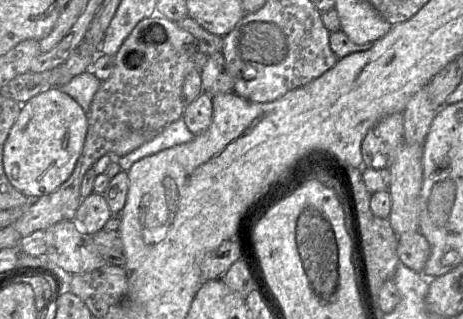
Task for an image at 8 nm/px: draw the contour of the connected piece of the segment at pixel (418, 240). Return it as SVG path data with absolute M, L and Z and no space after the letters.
M405 232L398 236L397 255L407 268L421 273L430 254L430 245L419 232Z

